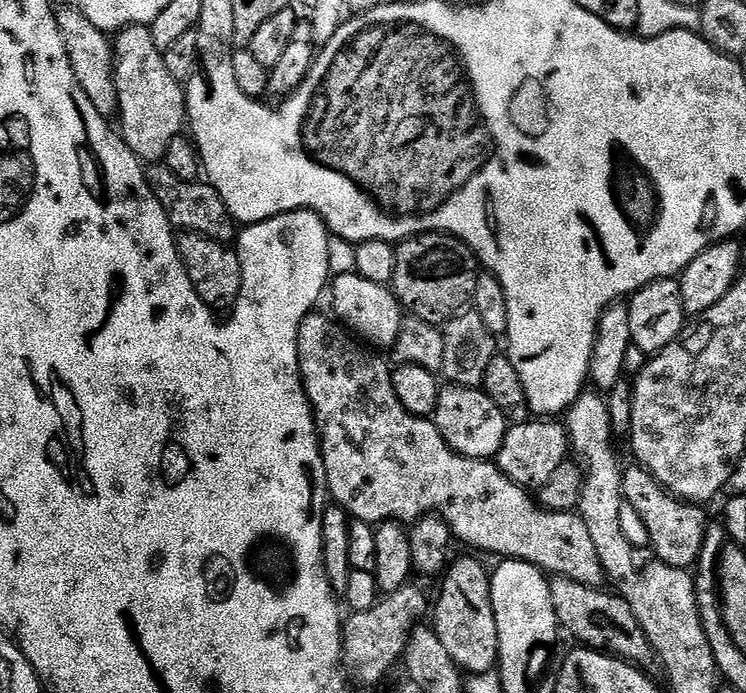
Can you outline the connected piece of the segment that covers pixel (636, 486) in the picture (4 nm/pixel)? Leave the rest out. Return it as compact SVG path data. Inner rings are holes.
M643 466L625 467L624 499L629 509L640 515L648 536L652 539L652 548L657 557L675 568L691 569L700 559L700 551L704 545L704 536L708 533L710 517L701 505L685 502L672 495L662 487L651 472Z

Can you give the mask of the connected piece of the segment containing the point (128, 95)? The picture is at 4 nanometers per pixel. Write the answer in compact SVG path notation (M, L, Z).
M135 24L121 28L114 36L114 71L120 95L119 131L126 146L142 162L160 162L167 157L168 147L176 143L186 128L186 92L181 81L166 70L164 53L154 46L151 27Z

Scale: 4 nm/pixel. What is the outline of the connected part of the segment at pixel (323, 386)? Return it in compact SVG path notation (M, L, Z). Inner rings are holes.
M309 314L300 323L298 334L298 362L300 363L300 376L304 379L304 389L308 394L308 400L312 403L312 413L316 415L316 426L320 429L320 452L324 456L324 469L328 479L327 495L341 508L343 508L353 521L360 524L375 526L385 524L387 520L399 520L401 522L415 522L424 516L439 514L452 528L453 537L480 552L493 552L496 558L509 560L524 560L527 564L534 565L545 574L553 577L567 576L570 580L577 580L583 584L600 586L605 583L606 573L602 562L598 558L598 550L594 548L594 538L590 538L590 530L586 530L586 522L575 511L550 512L530 497L529 489L515 484L492 460L471 460L465 456L457 456L452 448L442 438L442 434L436 428L431 419L422 416L411 416L398 402L398 394L394 394L394 382L392 381L393 369L375 351L369 350L355 335L350 334L345 325L337 322L331 315L316 316Z

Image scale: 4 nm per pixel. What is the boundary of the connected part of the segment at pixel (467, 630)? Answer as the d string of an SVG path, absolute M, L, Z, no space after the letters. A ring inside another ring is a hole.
M464 556L461 560L453 559L443 573L444 585L440 588L440 601L435 601L436 636L442 638L446 654L468 674L493 671L500 659L498 650L498 626L494 622L492 605L492 581L489 569L484 569L476 560Z

